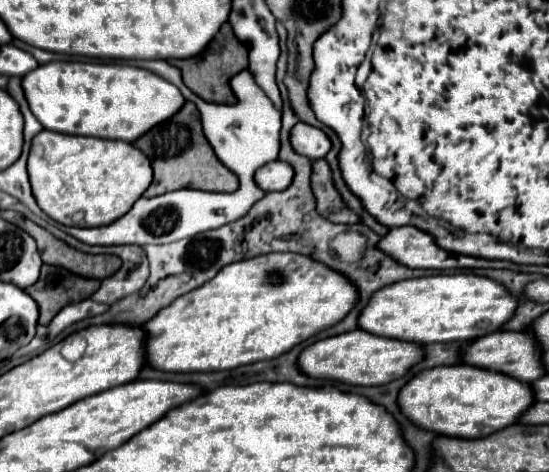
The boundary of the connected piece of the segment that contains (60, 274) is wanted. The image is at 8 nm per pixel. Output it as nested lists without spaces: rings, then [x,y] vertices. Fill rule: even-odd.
[[[43,265],[39,281],[27,289],[39,305],[39,325],[47,325],[65,305],[89,299],[99,289],[99,283],[101,281],[73,275],[63,267]]]

